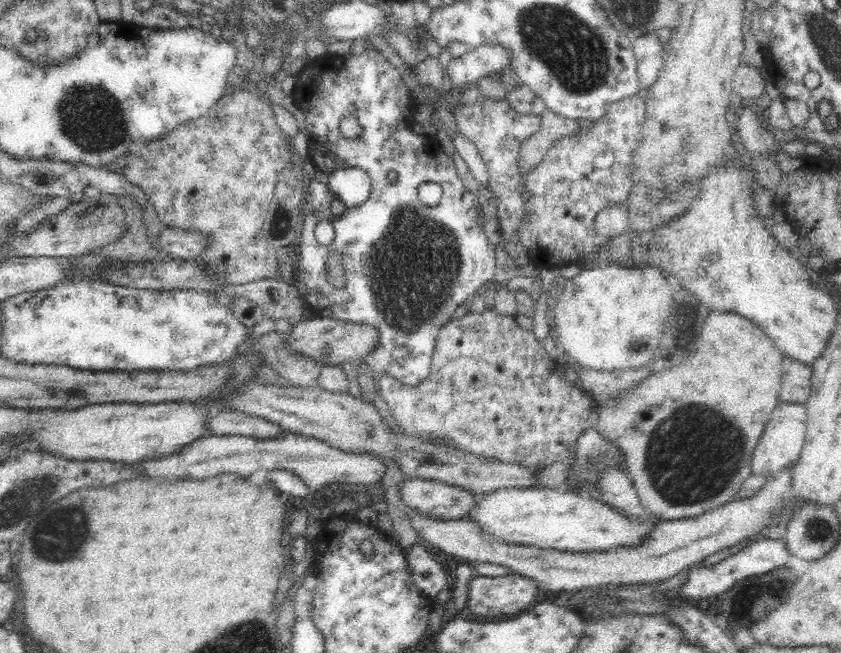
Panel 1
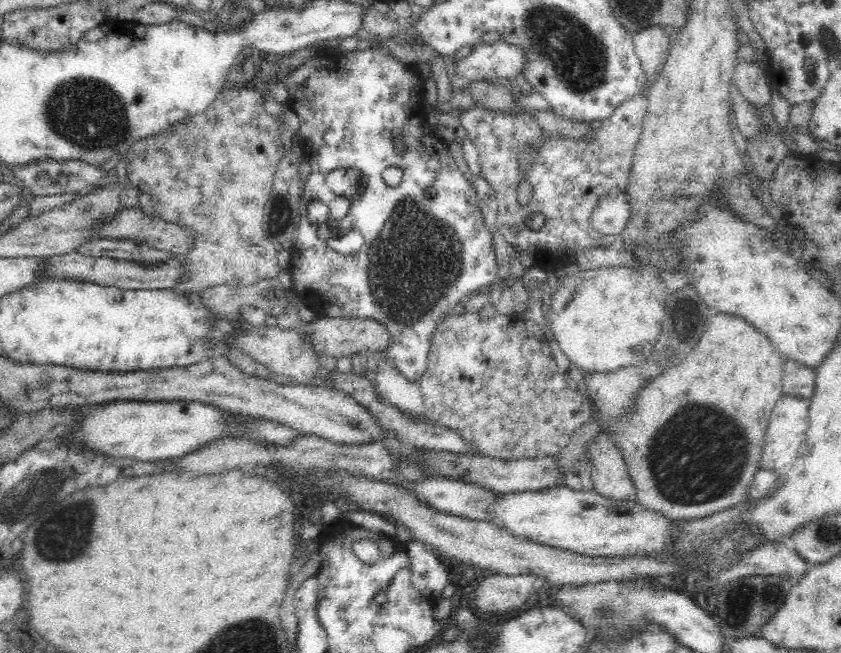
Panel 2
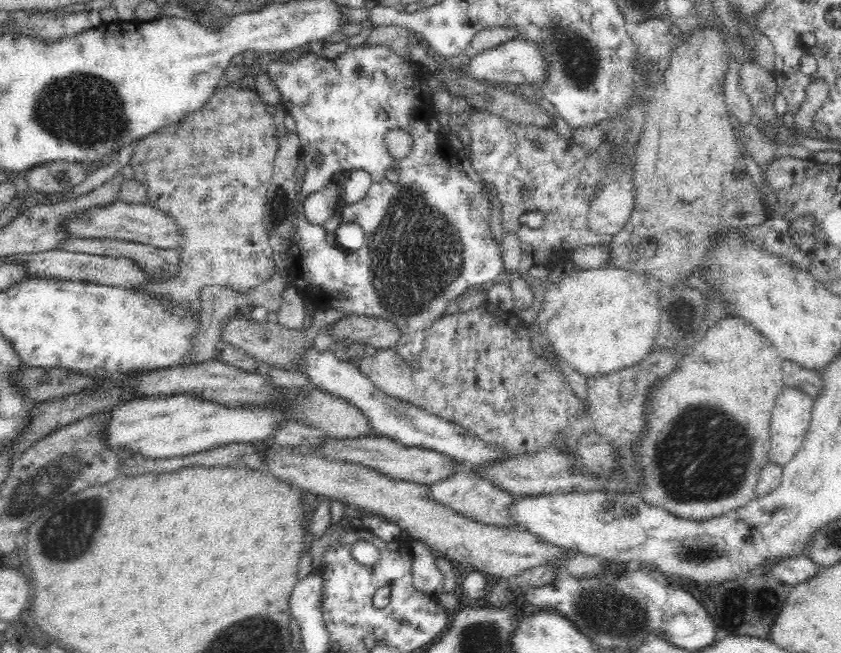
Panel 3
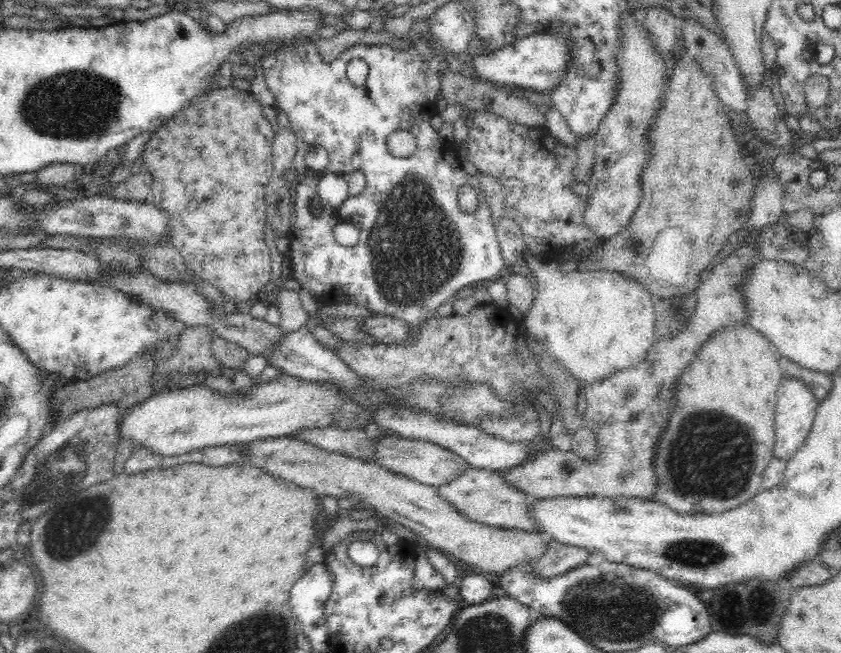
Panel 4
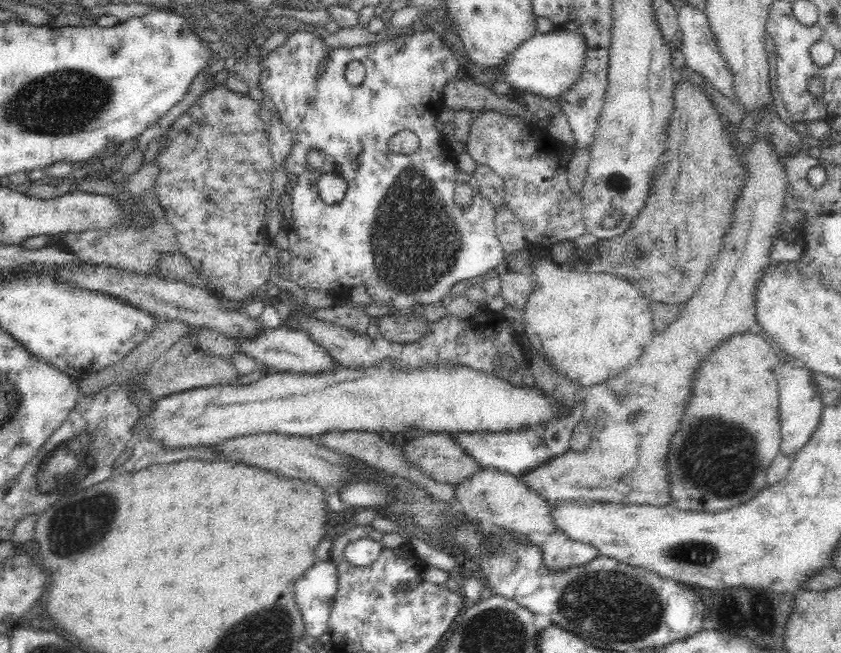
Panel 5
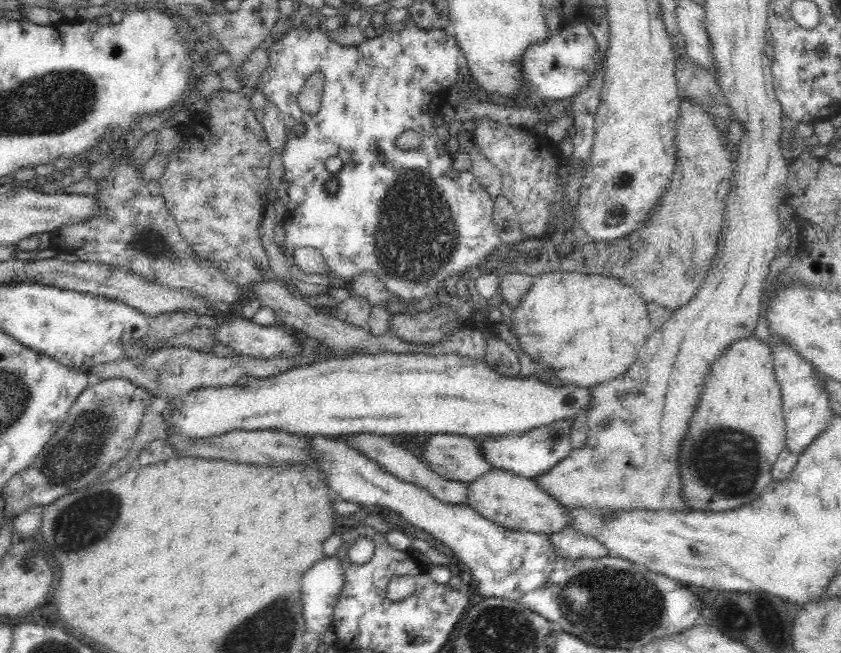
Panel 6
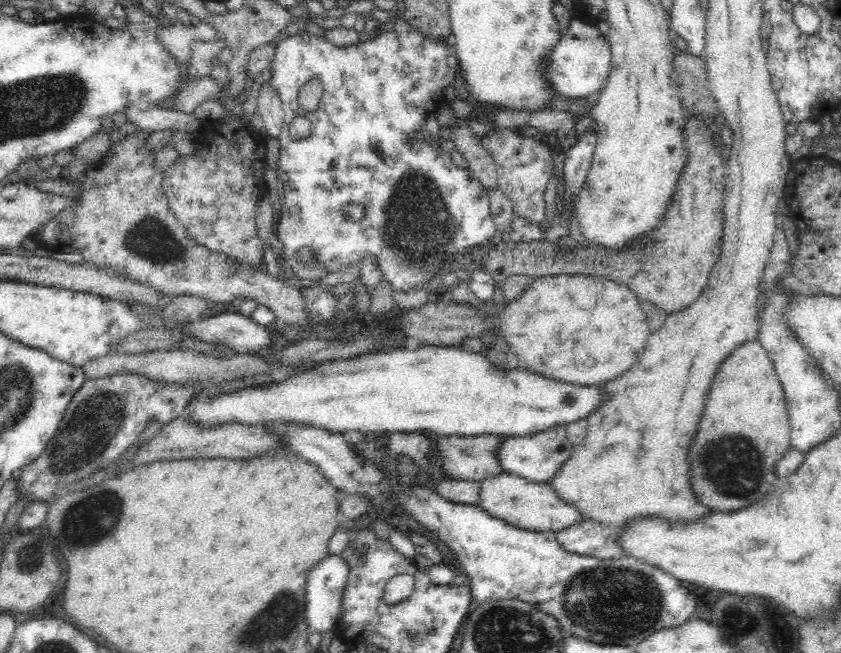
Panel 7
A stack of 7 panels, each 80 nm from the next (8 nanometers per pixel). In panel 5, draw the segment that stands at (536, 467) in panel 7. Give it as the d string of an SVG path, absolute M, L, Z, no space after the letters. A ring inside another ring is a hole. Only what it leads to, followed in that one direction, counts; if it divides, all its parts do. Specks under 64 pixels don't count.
M580 404L580 416L572 413L569 417L562 417L559 421L550 421L538 424L525 431L510 433L503 432L446 432L452 437L458 447L480 465L480 468L496 469L497 471L518 477L528 470L536 468L540 462L546 462L548 458L562 455L565 451L571 451L569 440L574 427L583 421L584 406Z

